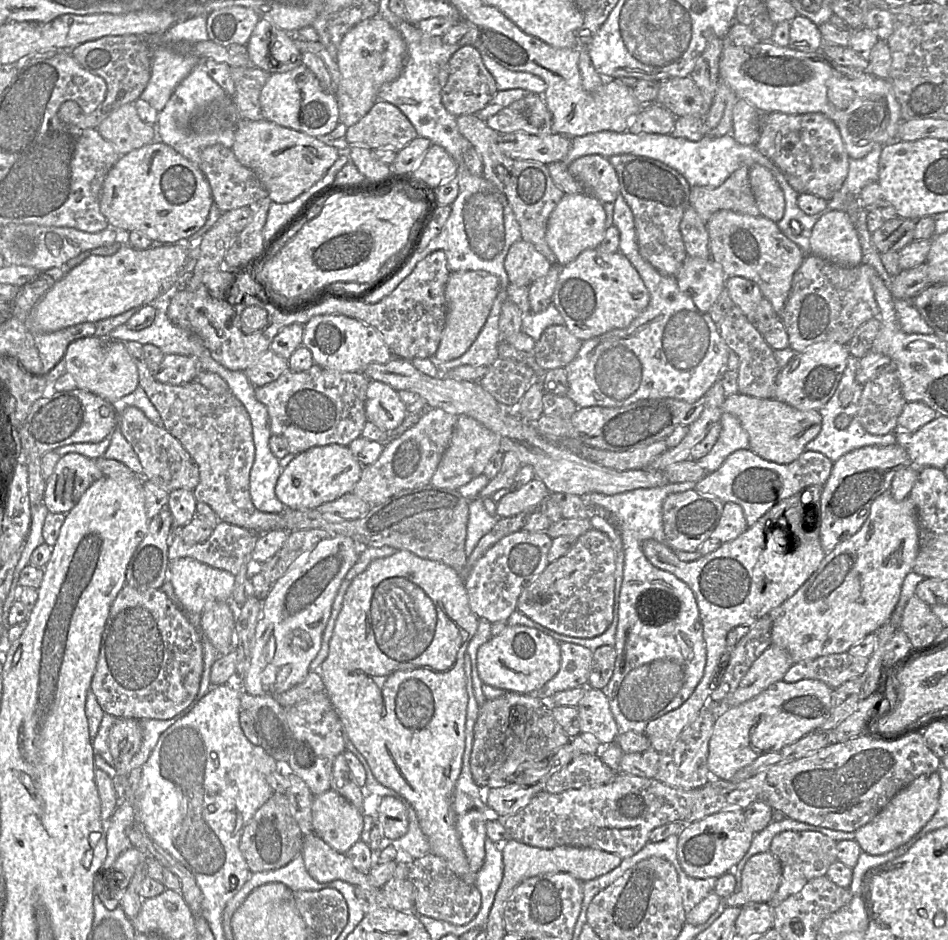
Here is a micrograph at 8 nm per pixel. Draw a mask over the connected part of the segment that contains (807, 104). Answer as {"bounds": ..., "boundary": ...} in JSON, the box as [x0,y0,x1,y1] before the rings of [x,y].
{"bounds":[719,38,903,159],"boundary":[[[723,38],[723,49],[719,61],[720,80],[737,95],[751,103],[761,113],[782,112],[786,114],[822,113],[838,127],[844,148],[851,159],[866,156],[875,145],[886,145],[897,141],[900,123],[903,121],[901,107],[888,79],[873,75],[868,70],[842,66],[825,56],[821,51],[801,52],[781,47],[772,41],[761,41],[751,46],[736,46]]]}

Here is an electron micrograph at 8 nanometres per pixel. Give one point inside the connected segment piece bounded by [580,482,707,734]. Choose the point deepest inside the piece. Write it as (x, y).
(661, 655)

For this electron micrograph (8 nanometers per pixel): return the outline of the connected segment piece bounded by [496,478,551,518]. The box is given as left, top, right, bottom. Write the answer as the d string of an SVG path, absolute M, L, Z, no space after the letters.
M535 478L519 490L506 494L497 502L498 518L513 517L530 508L536 508L551 492L546 485Z

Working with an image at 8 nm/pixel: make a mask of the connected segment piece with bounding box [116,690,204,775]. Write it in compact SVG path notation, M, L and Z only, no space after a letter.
M199 690L194 698L194 701L185 708L183 711L175 715L173 718L168 720L159 720L159 719L137 719L140 722L142 729L142 743L138 750L138 752L133 756L131 761L129 762L129 767L119 768L116 771L119 774L126 774L137 767L142 767L143 764L148 760L150 754L152 753L154 747L156 746L159 737L161 734L169 728L172 724L174 724L177 720L184 717L189 711L193 709L193 707L197 704L197 702L203 697L203 694L199 693Z

